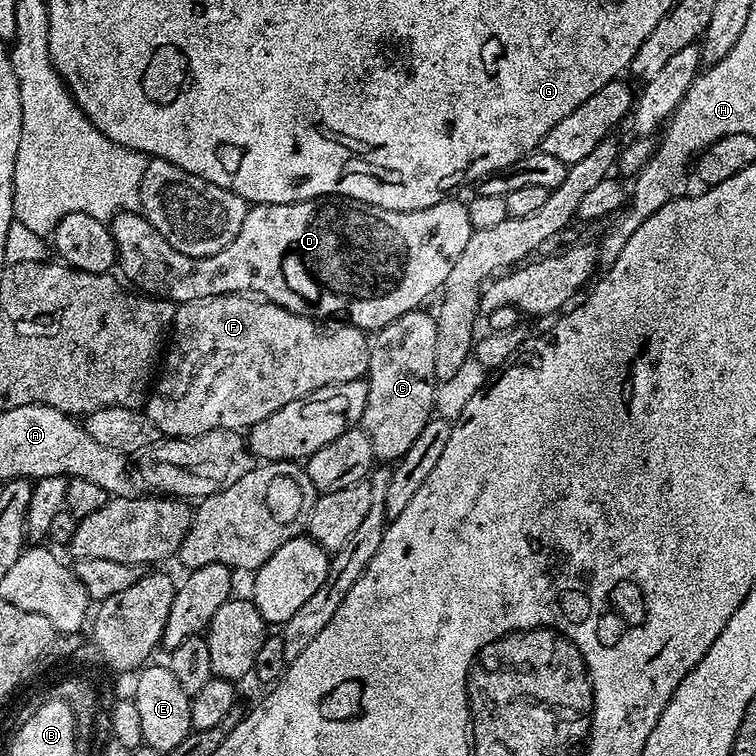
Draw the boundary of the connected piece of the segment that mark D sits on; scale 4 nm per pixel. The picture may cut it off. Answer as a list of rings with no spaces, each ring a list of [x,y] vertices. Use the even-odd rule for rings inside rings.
[[[321,198],[318,200],[303,200],[297,204],[254,204],[249,207],[246,214],[246,222],[242,226],[242,230],[238,234],[238,238],[234,238],[234,242],[226,250],[222,250],[213,256],[187,256],[182,254],[182,250],[174,250],[174,246],[170,246],[170,242],[166,242],[166,238],[162,238],[162,234],[158,234],[158,230],[147,216],[139,211],[120,212],[119,215],[111,217],[110,227],[112,229],[112,237],[116,243],[116,255],[118,257],[118,268],[124,271],[123,279],[125,281],[133,280],[137,284],[141,293],[147,294],[152,298],[159,298],[164,302],[173,302],[177,305],[193,304],[195,300],[212,300],[215,296],[243,296],[245,294],[255,294],[257,297],[263,298],[269,304],[277,304],[286,310],[290,310],[299,316],[309,315],[308,300],[312,303],[311,311],[317,317],[320,316],[337,316],[337,321],[343,322],[345,325],[358,328],[361,330],[379,330],[390,326],[398,318],[402,318],[402,314],[407,312],[415,312],[424,304],[432,295],[439,293],[444,287],[444,283],[450,278],[450,272],[454,270],[454,264],[458,262],[458,258],[464,250],[466,244],[470,242],[473,234],[473,226],[470,222],[470,214],[468,213],[467,203],[452,200],[456,198],[446,198],[442,202],[438,202],[429,208],[422,210],[414,210],[413,212],[399,212],[398,210],[386,210],[382,206],[374,206],[367,204],[361,200],[346,200],[343,198]]]

